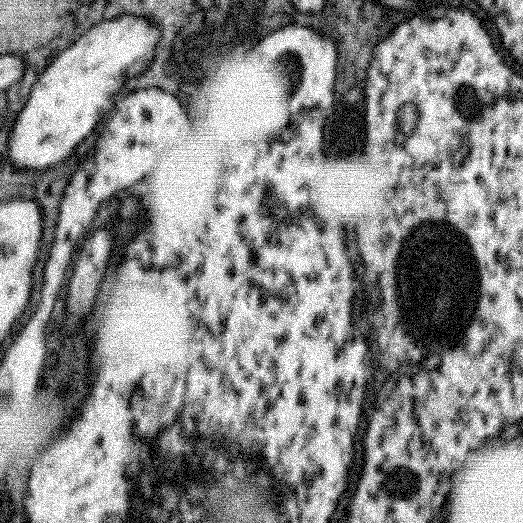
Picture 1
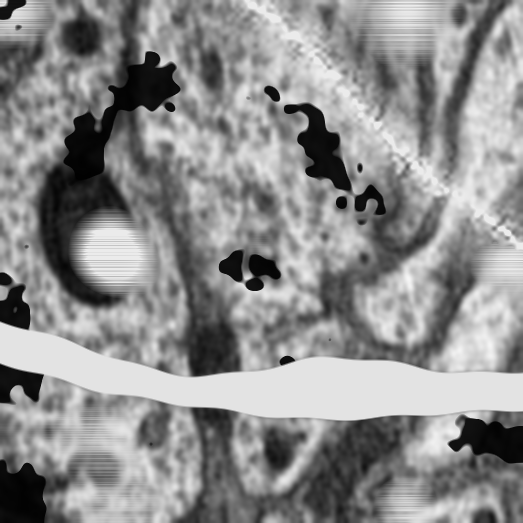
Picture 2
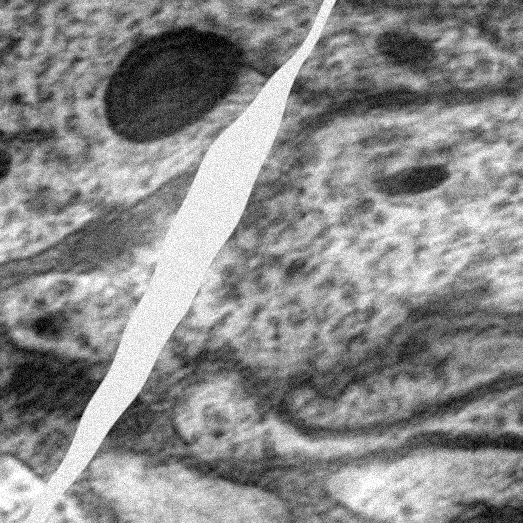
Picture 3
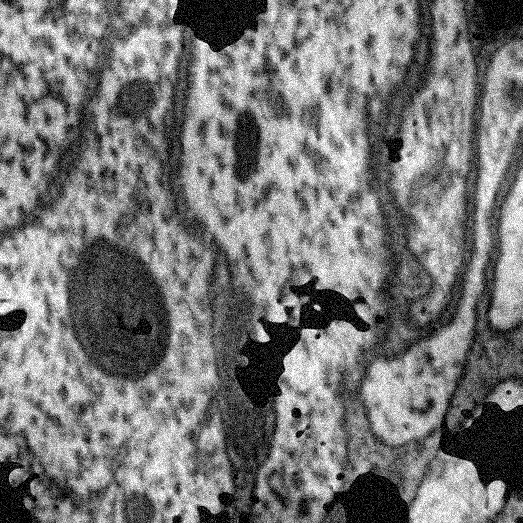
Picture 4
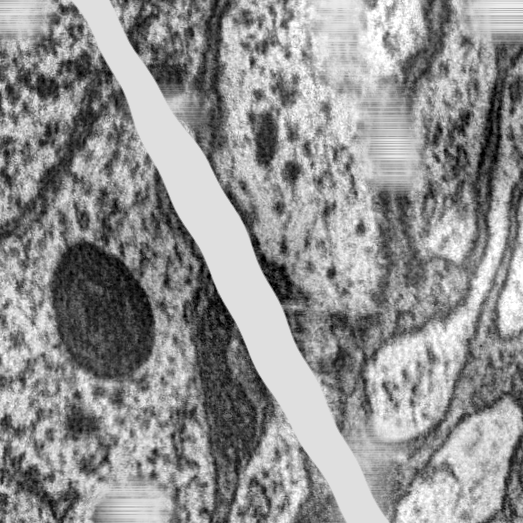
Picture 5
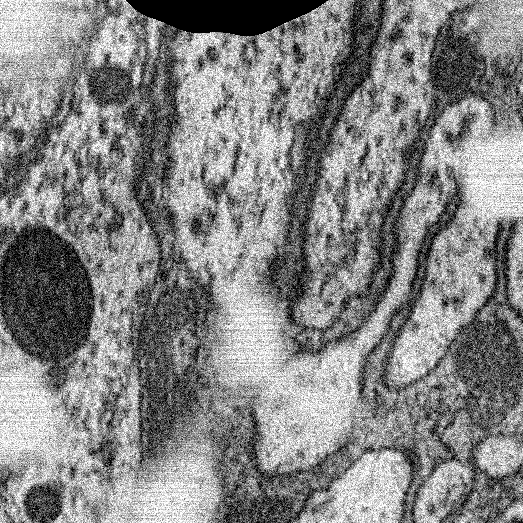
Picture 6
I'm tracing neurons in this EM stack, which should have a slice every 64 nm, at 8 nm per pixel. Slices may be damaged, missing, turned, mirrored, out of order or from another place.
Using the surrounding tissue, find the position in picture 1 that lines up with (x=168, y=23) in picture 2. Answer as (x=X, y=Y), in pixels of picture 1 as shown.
(x=303, y=488)

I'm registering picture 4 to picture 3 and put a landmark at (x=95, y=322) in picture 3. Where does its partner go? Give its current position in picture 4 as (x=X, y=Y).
(x=317, y=458)

